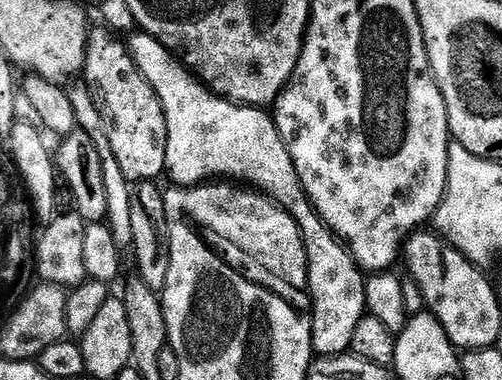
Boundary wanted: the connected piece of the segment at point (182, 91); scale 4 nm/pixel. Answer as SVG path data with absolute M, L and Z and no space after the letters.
M137 33L128 38L130 55L136 60L136 68L140 68L148 84L152 84L156 96L160 96L160 104L164 108L168 124L166 174L171 178L171 183L174 186L197 186L207 180L237 180L239 183L249 184L253 189L283 206L296 220L306 245L314 353L318 356L347 353L352 344L352 332L356 332L356 324L360 324L360 320L368 310L364 271L354 261L349 249L327 228L325 220L314 211L314 205L310 203L306 189L302 187L300 176L292 164L292 156L280 136L273 117L265 109L257 106L243 106L230 101L229 98L221 98L205 82L187 70L168 47L157 42L150 34Z

